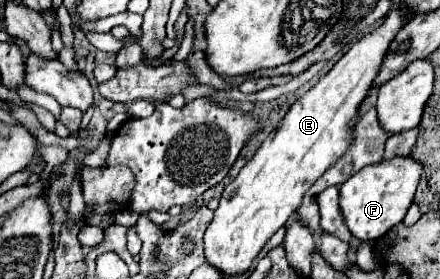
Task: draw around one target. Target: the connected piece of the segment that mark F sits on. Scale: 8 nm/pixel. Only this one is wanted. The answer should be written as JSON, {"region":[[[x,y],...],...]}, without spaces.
{"region":[[[410,156],[394,158],[390,162],[382,160],[378,164],[366,166],[364,170],[358,170],[358,174],[352,174],[340,186],[340,212],[352,236],[358,240],[378,242],[382,236],[386,236],[386,232],[400,224],[414,200],[420,174],[422,166],[418,166]]]}

